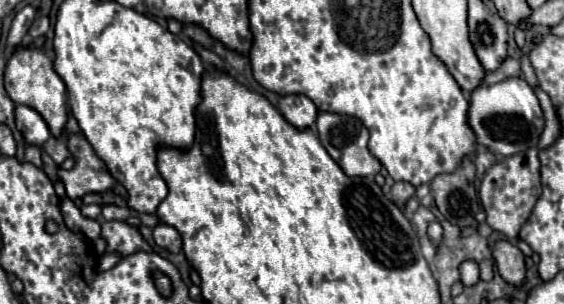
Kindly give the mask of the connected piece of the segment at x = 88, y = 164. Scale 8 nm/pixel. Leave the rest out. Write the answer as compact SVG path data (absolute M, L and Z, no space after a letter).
M70 136L68 148L76 158L76 166L72 170L63 170L58 166L58 178L72 200L82 198L88 192L106 192L114 186L114 178L102 160L98 164L98 156L84 136Z

